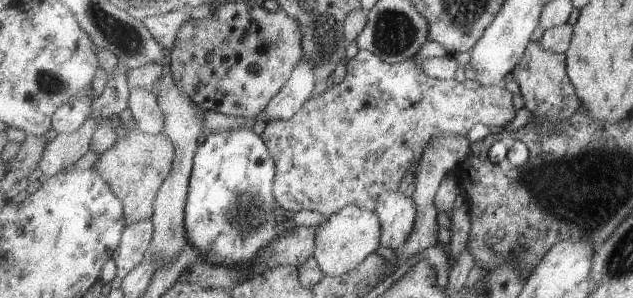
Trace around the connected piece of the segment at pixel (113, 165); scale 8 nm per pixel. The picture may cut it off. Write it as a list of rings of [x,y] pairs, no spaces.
[[[140,130],[122,136],[93,167],[105,177],[112,191],[122,200],[127,225],[153,219],[154,206],[162,184],[173,170],[176,147],[173,141],[162,134],[147,134]]]

